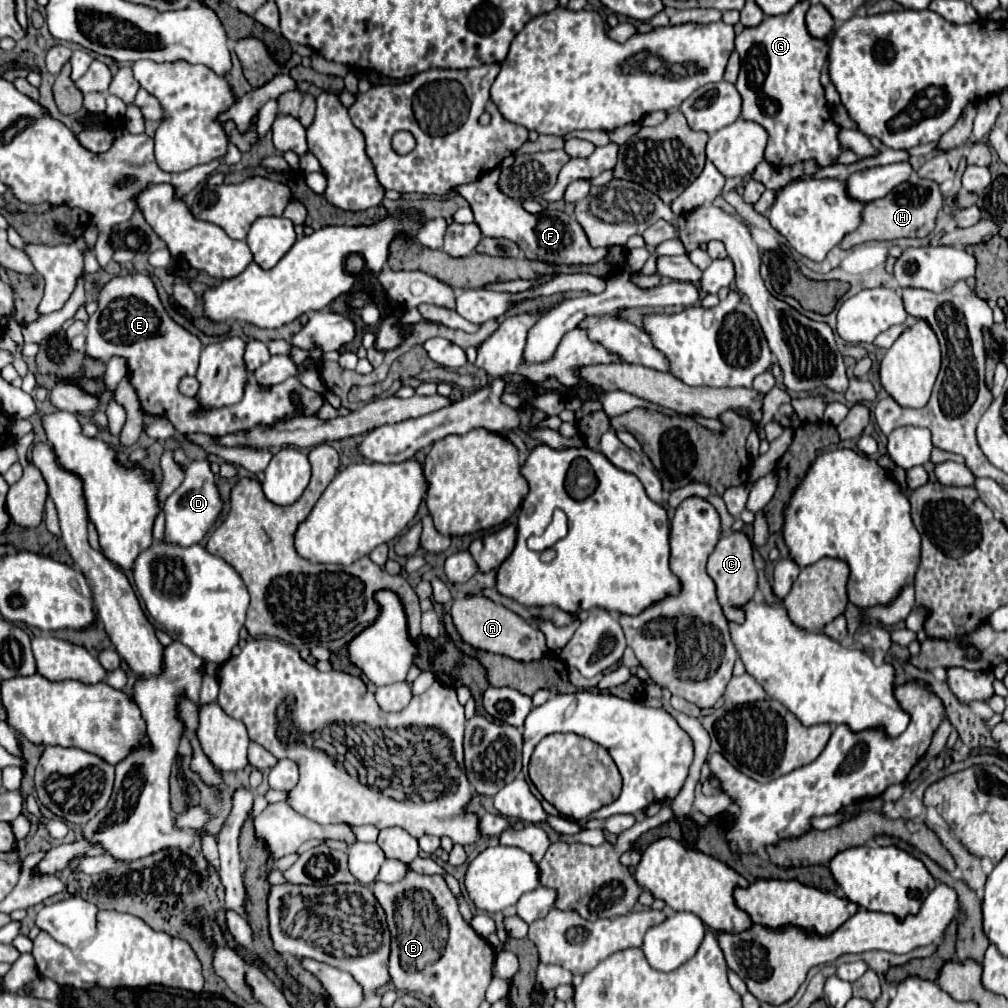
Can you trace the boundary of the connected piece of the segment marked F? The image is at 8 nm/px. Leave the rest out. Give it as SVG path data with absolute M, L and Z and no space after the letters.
M500 168L484 174L480 180L470 184L460 184L454 190L462 194L474 212L474 222L478 224L480 232L488 238L508 238L518 244L518 248L526 254L528 260L540 260L546 264L596 264L606 256L606 248L592 248L582 226L576 218L568 216L564 210L544 210L540 214L526 212L520 202L504 196L496 188L496 180L500 176Z

